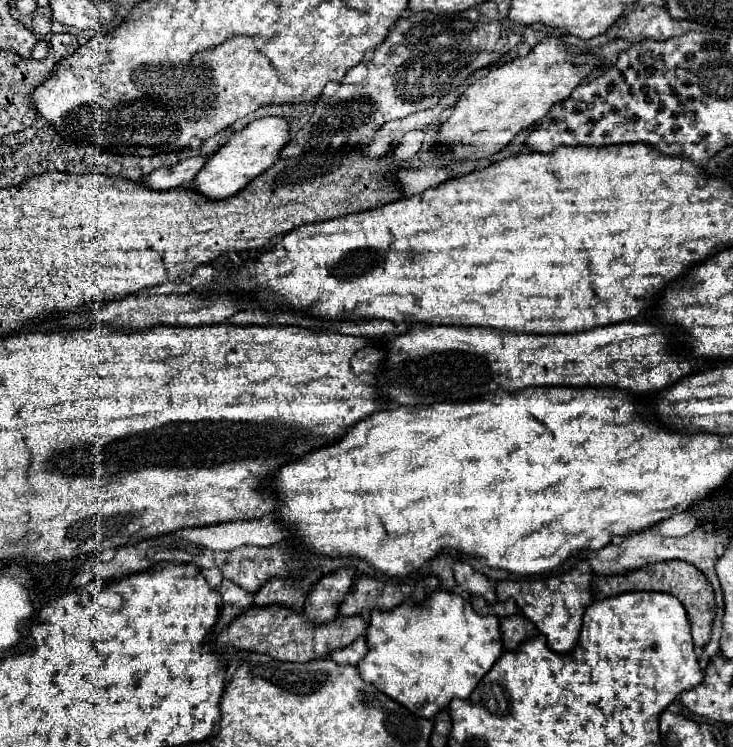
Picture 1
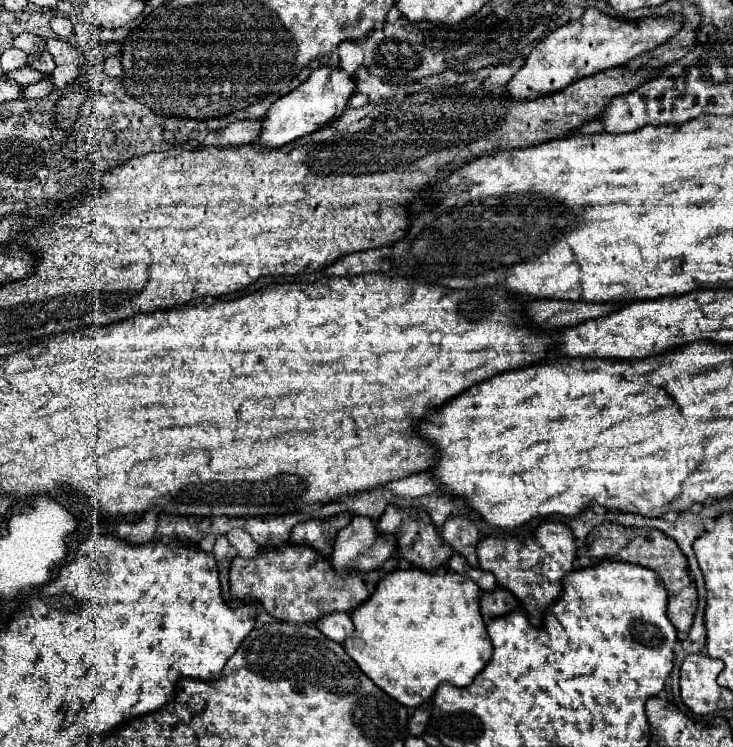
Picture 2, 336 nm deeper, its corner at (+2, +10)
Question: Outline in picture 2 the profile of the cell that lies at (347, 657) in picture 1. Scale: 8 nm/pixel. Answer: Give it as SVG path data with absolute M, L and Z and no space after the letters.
M327 614L327 616L321 618L315 626L317 626L327 638L331 638L331 640L335 640L335 642L339 642L339 644L355 630L349 614Z

